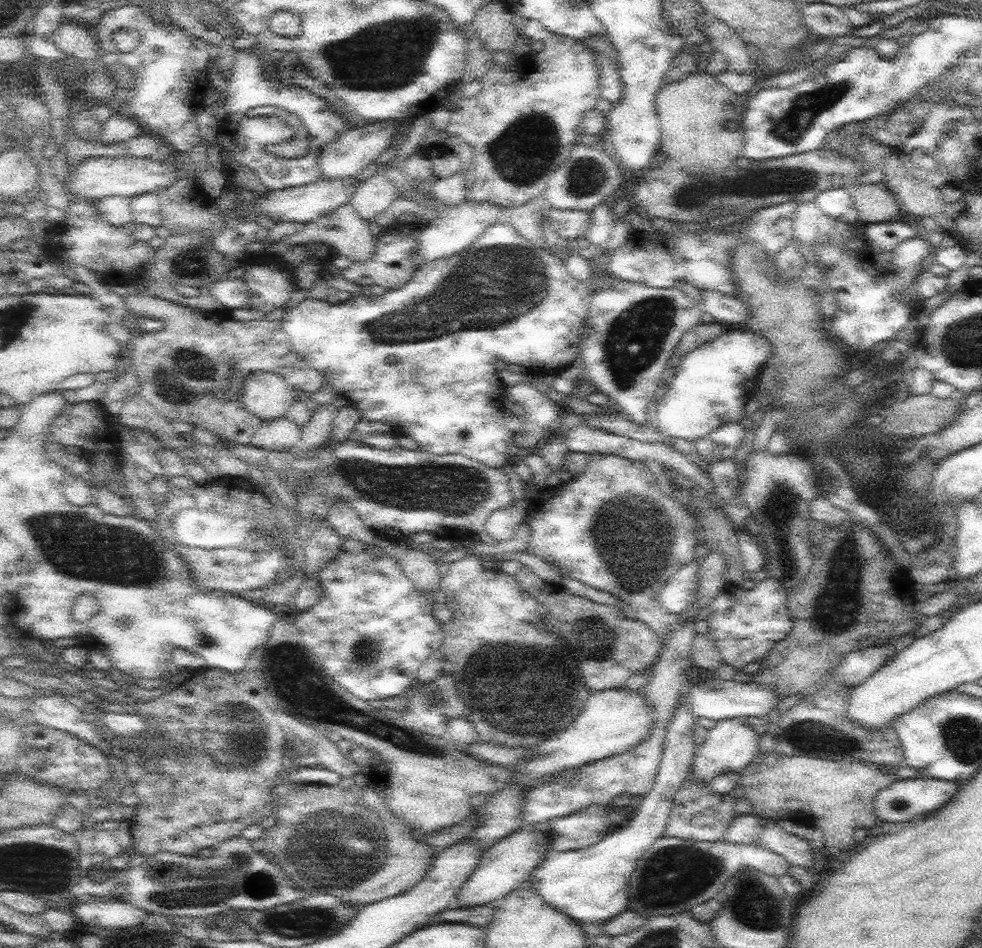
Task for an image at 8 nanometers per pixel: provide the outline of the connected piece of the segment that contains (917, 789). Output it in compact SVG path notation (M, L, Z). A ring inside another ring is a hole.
M928 775L909 779L898 778L890 786L878 791L874 799L874 806L879 822L894 822L898 826L903 826L916 819L923 819L934 810L947 805L959 789L960 786L957 782L932 778Z

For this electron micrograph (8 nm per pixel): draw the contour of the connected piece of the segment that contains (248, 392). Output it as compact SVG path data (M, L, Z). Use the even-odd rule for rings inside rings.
M252 373L244 383L244 406L265 421L284 418L297 399L295 387L279 373Z

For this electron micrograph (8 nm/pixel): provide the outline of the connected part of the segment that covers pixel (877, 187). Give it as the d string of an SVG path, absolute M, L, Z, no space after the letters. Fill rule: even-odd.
M885 180L876 184L862 182L853 186L852 191L859 218L864 218L870 224L886 222L902 214L900 200L888 188Z

